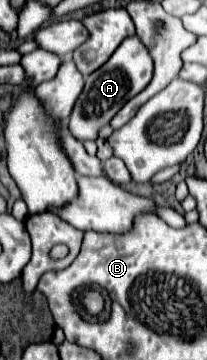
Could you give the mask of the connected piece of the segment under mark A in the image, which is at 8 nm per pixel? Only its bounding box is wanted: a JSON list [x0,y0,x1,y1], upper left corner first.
[68,36,152,142]

